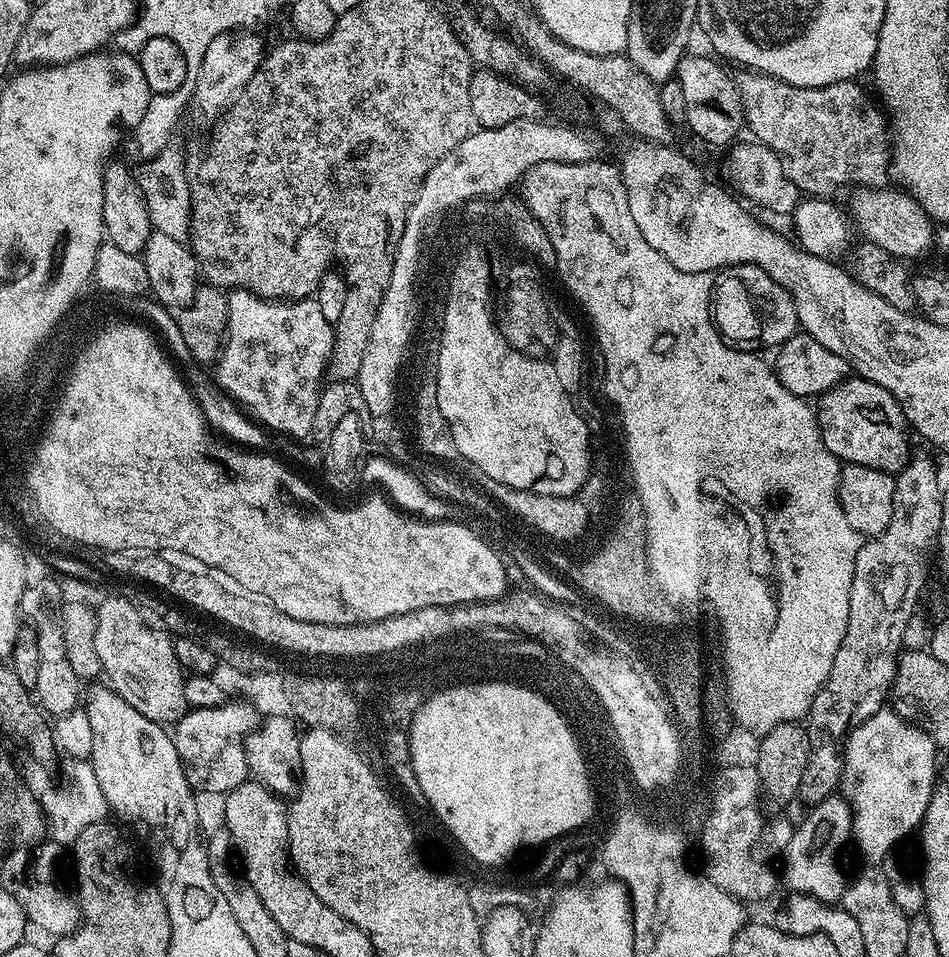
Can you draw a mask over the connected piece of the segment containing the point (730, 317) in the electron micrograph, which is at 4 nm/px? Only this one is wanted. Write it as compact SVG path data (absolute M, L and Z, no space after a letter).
M735 264L715 277L711 313L721 336L744 350L775 349L798 331L796 307L792 295L766 272L753 264Z

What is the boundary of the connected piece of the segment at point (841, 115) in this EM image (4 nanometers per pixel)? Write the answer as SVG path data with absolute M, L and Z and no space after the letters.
M755 70L735 73L736 89L742 98L744 123L757 141L780 156L782 170L805 197L832 198L839 188L883 188L890 180L890 125L881 105L864 93L856 80L843 80L817 88L794 86Z

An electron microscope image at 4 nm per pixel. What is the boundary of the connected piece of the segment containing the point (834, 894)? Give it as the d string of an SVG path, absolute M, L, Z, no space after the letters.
M833 794L809 812L812 813L801 824L795 825L790 842L782 853L782 880L788 883L789 893L801 892L818 898L823 904L835 905L842 900L846 887L844 872L840 869L840 851L853 839L852 806L843 795Z

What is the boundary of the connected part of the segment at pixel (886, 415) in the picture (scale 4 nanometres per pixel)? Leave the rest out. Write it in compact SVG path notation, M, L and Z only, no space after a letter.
M852 374L819 397L815 414L826 450L844 464L870 466L889 474L898 473L907 466L910 425L900 402L890 390Z

